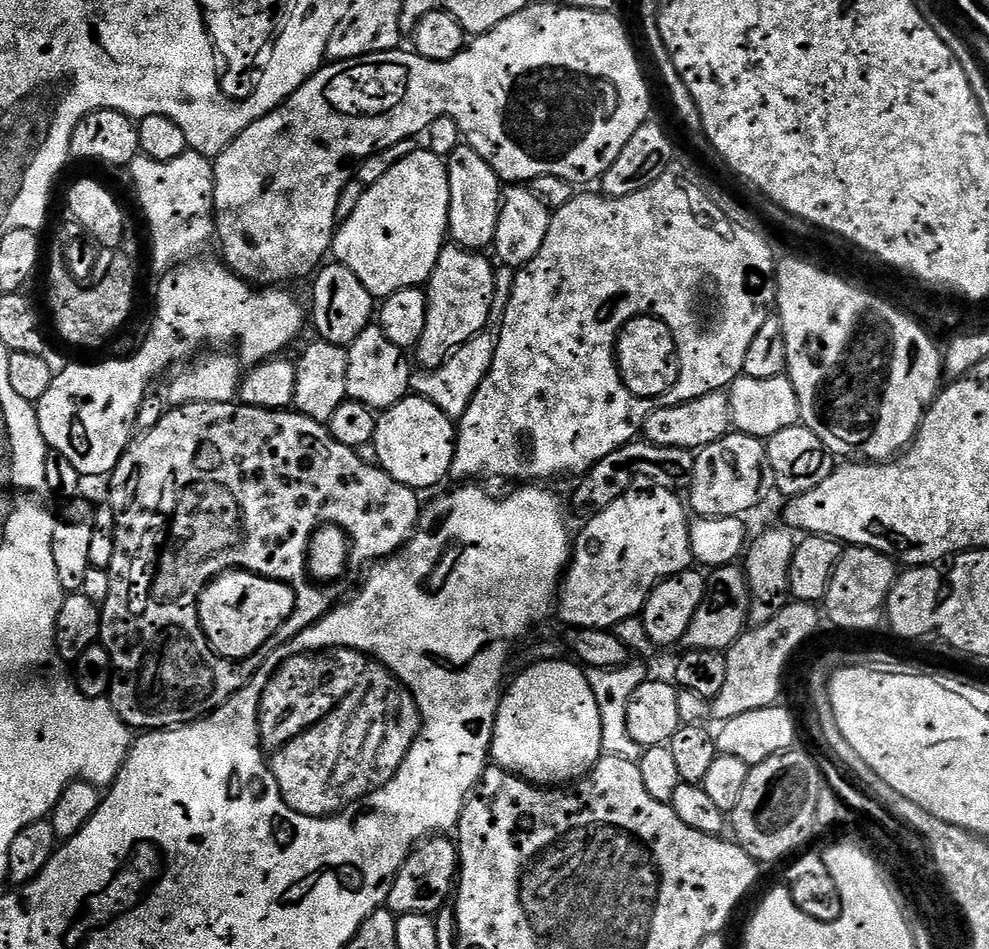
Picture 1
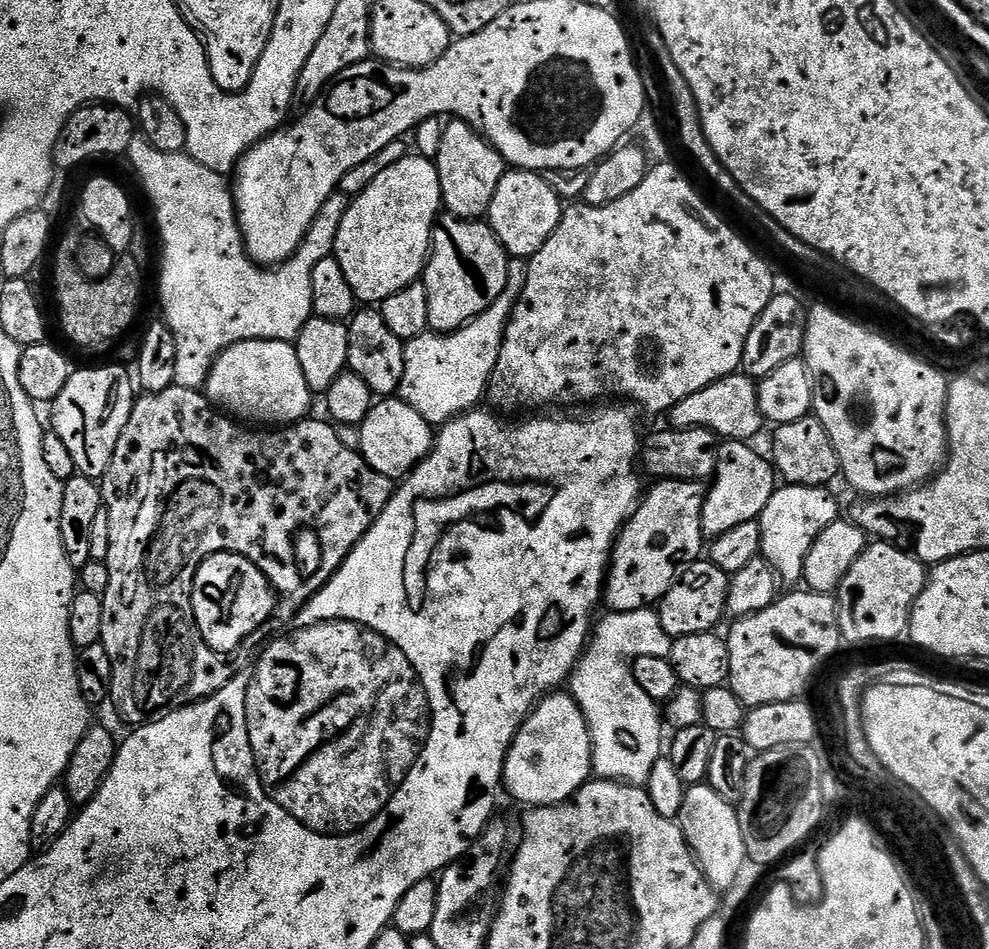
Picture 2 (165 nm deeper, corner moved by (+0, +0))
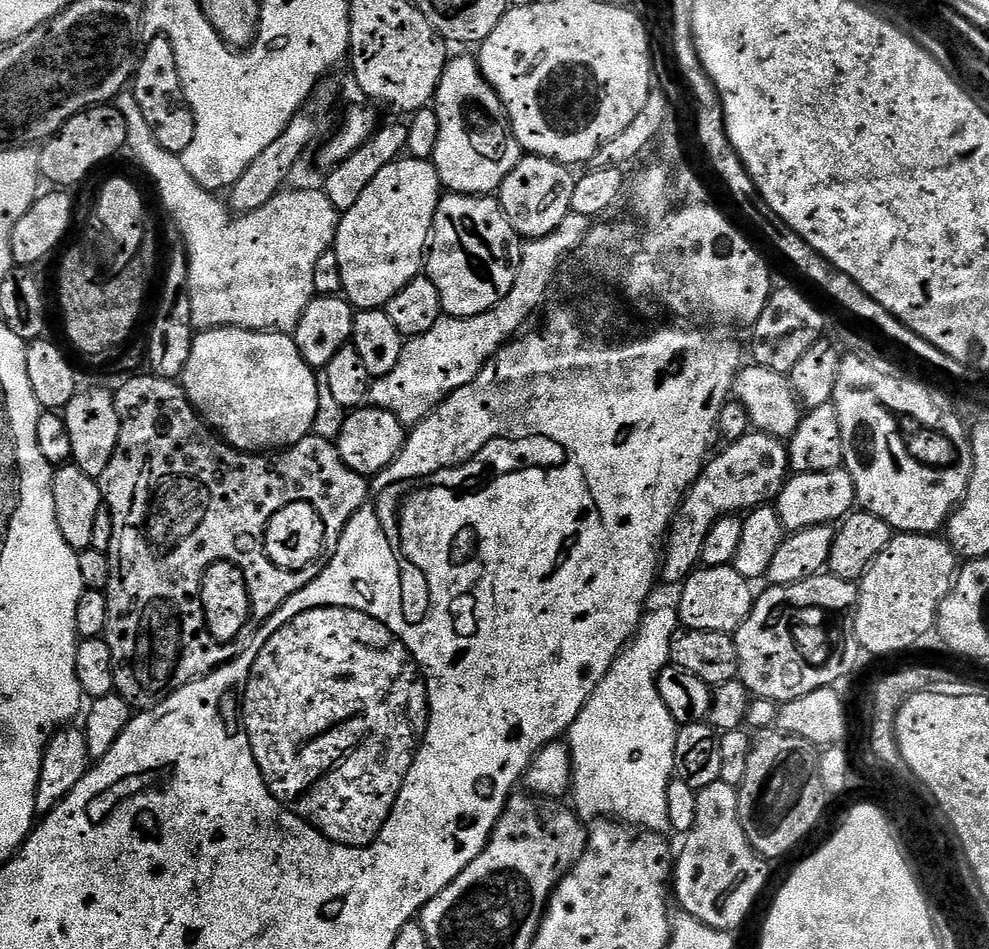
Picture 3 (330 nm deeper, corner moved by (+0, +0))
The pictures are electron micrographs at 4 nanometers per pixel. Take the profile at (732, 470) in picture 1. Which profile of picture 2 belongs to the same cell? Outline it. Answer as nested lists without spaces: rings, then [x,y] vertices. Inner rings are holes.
[[[729,440],[721,443],[718,454],[716,474],[710,481],[704,505],[702,506],[702,526],[709,537],[720,536],[726,530],[734,530],[734,526],[742,526],[751,520],[759,521],[762,510],[766,510],[766,502],[770,502],[778,487],[778,473],[769,457],[752,449],[751,443],[742,440]]]

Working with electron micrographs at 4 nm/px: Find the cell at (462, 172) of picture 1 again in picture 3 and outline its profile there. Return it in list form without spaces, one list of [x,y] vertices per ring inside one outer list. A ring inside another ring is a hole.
[[[453,55],[449,59],[436,91],[434,107],[438,114],[438,146],[434,146],[431,161],[438,170],[441,185],[449,193],[457,192],[463,196],[491,196],[499,193],[502,182],[510,174],[510,170],[518,166],[522,149],[502,98],[498,98],[498,94],[489,86],[488,79],[480,72],[475,55]]]

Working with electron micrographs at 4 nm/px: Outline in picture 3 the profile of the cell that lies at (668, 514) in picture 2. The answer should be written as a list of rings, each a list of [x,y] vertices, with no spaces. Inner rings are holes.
[[[749,431],[747,436],[734,442],[734,446],[717,453],[705,463],[699,478],[684,495],[672,525],[668,527],[662,549],[663,583],[665,580],[668,584],[679,585],[696,571],[700,564],[702,542],[706,542],[706,534],[710,534],[720,519],[771,505],[790,479],[787,443],[765,432]]]

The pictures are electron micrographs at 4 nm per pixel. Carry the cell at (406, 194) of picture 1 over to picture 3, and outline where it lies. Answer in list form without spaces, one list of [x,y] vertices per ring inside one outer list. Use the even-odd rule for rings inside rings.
[[[401,158],[390,162],[374,177],[374,182],[358,198],[355,206],[340,217],[334,250],[338,254],[338,267],[342,269],[343,295],[353,309],[384,308],[398,290],[421,275],[426,264],[426,249],[432,235],[436,207],[442,195],[438,170],[431,160]]]

